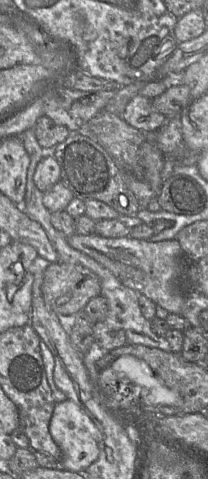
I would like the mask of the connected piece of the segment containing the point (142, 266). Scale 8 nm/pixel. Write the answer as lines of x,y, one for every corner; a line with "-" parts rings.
73,234
67,236
67,242
108,269
126,287
147,296
169,313
181,314
183,295
175,286
174,280
183,265
183,251
176,239
151,242
130,237
106,238

